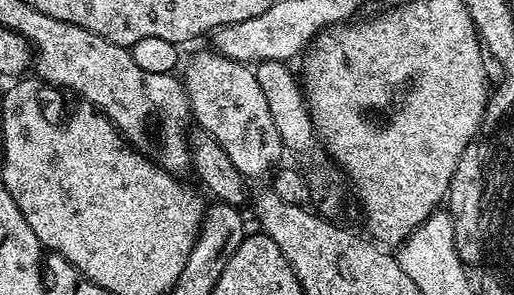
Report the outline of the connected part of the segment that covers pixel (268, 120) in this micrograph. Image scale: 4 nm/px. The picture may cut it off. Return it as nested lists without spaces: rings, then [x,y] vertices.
[[[208,50],[193,55],[187,62],[187,71],[181,74],[183,88],[187,92],[190,117],[199,121],[196,122],[198,129],[209,132],[209,136],[213,136],[213,140],[217,140],[221,148],[229,152],[229,160],[233,160],[235,167],[244,176],[263,173],[266,175],[276,165],[274,162],[285,154],[285,147],[277,132],[277,124],[273,124],[273,116],[269,113],[265,92],[261,92],[261,84],[257,84],[257,76],[250,65],[235,62],[231,58],[226,58],[224,54]]]

